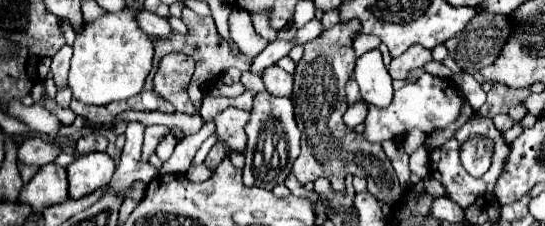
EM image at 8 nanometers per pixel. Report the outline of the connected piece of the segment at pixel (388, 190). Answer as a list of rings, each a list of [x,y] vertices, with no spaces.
[[[359,19],[341,21],[323,31],[317,39],[305,43],[305,53],[295,69],[295,87],[291,95],[295,121],[301,129],[301,153],[293,163],[293,173],[301,183],[315,181],[317,177],[327,177],[335,191],[345,189],[345,177],[349,173],[363,177],[367,181],[369,193],[393,207],[403,197],[403,187],[399,185],[397,173],[391,161],[385,157],[383,147],[377,147],[375,143],[371,143],[369,147],[369,143],[365,143],[359,133],[353,133],[341,119],[347,109],[343,89],[353,73],[353,63],[357,59],[353,41],[359,29]]]

